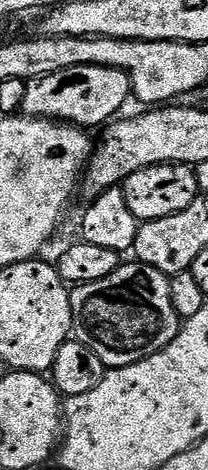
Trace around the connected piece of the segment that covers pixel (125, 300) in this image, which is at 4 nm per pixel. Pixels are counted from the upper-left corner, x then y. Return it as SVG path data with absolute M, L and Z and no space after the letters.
M136 261L122 262L121 266L111 273L111 277L103 277L99 281L78 283L72 288L69 300L73 314L72 338L77 339L87 349L99 356L99 361L107 369L135 365L135 361L143 361L155 353L159 353L181 331L182 319L175 313L175 305L171 305L170 276L146 263Z

